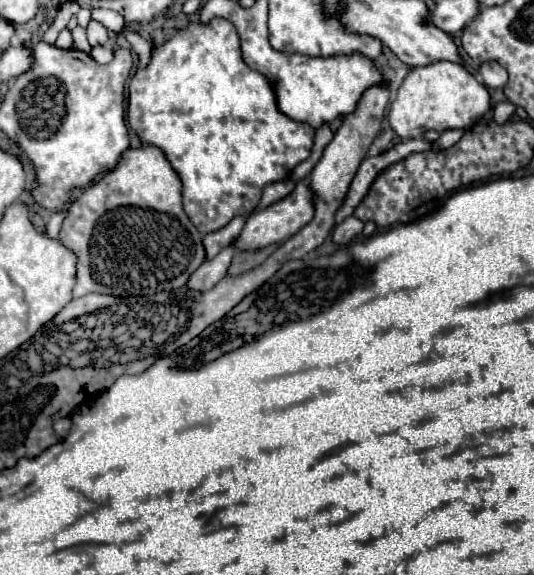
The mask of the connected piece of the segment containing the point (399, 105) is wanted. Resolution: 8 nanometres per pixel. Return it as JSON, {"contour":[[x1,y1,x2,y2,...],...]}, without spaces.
{"contour":[[439,60,413,68,397,90,395,102,389,106,389,124,401,138,421,138,427,130,467,128,491,110,491,96,483,84,459,62]]}

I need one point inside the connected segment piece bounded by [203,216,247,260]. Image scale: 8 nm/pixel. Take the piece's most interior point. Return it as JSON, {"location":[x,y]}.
{"location":[215,242]}

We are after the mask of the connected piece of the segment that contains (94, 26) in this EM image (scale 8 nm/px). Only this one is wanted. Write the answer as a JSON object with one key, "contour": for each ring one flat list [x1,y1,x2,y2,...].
{"contour":[[91,20,89,26,87,26,87,38,89,38,89,44,91,46,99,46,99,44,105,44,109,34,107,34,107,28,97,22,97,20]]}

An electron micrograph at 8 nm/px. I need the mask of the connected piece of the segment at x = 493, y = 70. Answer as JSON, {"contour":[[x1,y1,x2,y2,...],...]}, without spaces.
{"contour":[[485,62,479,68,485,86,489,88,503,88,507,84,507,70,499,62]]}

